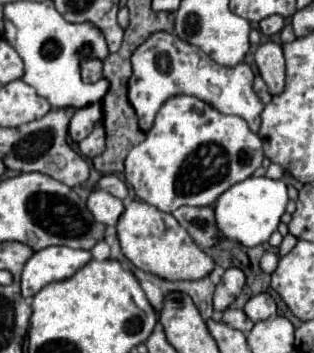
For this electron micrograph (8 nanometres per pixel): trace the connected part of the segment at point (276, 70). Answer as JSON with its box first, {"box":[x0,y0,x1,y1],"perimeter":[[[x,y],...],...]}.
{"box":[254,41,284,95],"perimeter":[[[266,41],[258,47],[256,55],[254,55],[256,67],[260,71],[260,77],[264,79],[264,83],[270,89],[270,95],[278,95],[284,89],[284,55],[282,55],[282,47]]]}

